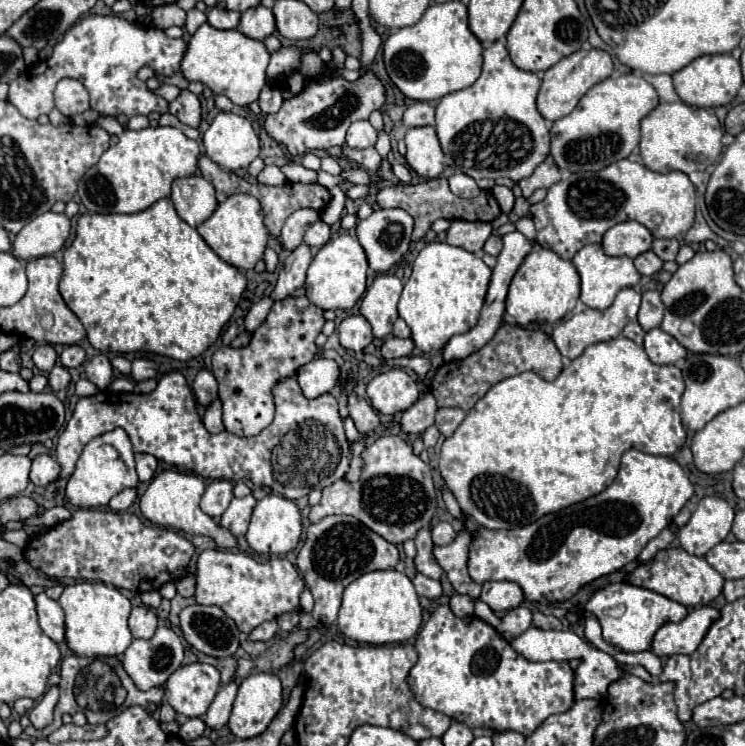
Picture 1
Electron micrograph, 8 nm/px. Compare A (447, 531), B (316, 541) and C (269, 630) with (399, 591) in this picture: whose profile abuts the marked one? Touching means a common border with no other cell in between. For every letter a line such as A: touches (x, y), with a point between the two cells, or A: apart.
A: apart
B: touches (354, 580)
C: apart

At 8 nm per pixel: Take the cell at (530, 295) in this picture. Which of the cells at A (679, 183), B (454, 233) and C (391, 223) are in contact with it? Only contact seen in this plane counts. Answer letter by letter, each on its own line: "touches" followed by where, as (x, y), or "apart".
A: touches (553, 251)
B: apart
C: apart

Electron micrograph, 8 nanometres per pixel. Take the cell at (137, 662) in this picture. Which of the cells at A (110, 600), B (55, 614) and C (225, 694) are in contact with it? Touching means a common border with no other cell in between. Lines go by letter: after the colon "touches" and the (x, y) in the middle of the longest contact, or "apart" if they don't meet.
A: touches (126, 647)
B: apart
C: apart

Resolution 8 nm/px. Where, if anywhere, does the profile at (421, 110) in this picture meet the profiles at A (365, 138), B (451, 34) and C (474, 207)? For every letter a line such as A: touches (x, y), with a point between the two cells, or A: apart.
A: apart
B: touches (425, 101)
C: apart

